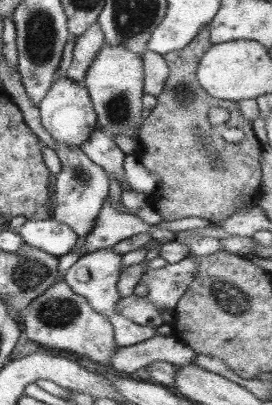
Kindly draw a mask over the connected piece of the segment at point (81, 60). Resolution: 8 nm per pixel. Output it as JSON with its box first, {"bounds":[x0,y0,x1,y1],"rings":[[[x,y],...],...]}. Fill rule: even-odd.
{"bounds":[64,22,105,82],"rings":[[[96,22],[75,40],[71,66],[65,71],[64,76],[72,81],[82,82],[92,60],[105,44],[104,32]]]}

